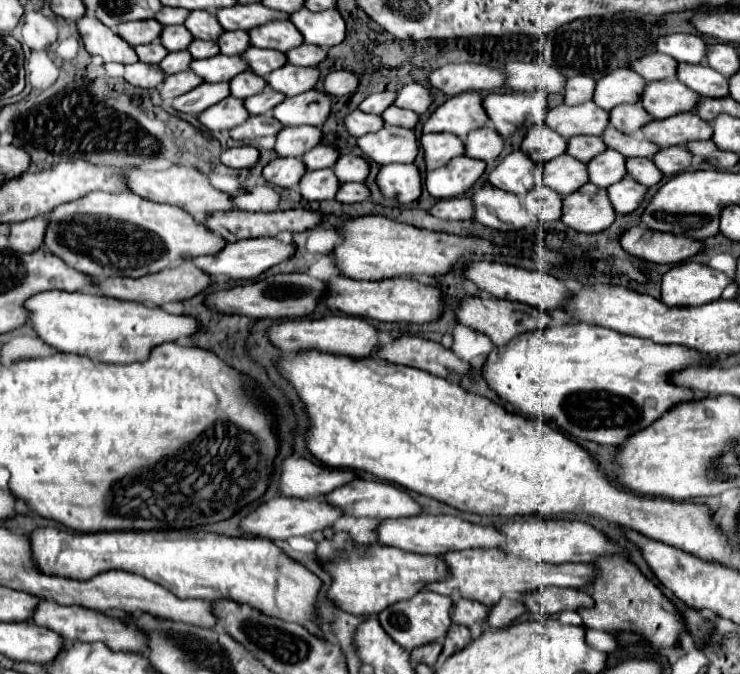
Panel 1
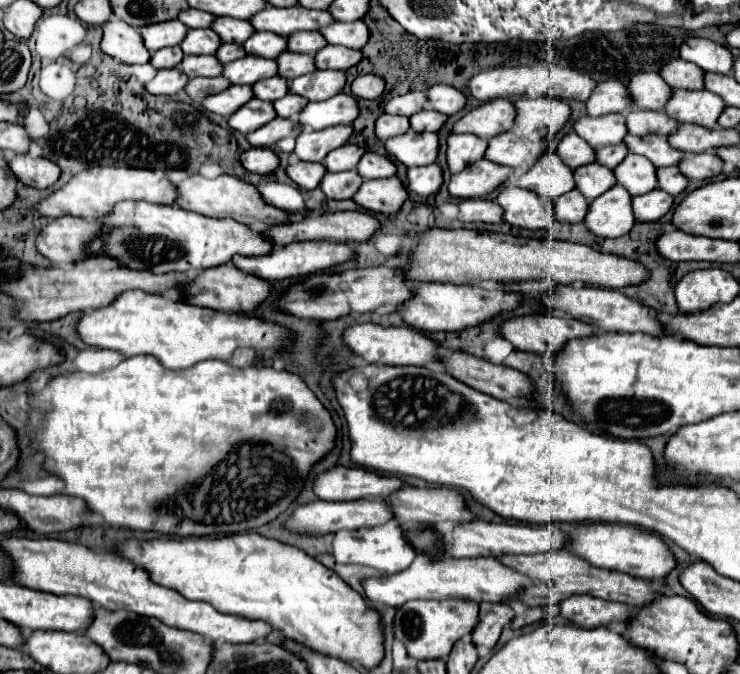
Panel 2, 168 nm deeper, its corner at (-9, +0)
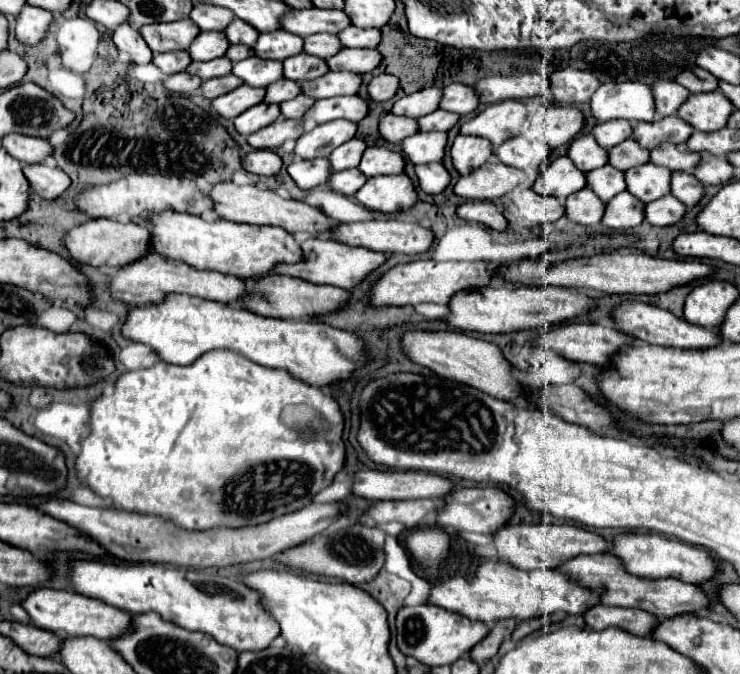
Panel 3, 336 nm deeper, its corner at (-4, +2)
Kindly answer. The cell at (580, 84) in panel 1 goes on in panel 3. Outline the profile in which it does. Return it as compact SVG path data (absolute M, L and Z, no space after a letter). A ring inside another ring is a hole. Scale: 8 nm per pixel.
M607 82L601 84L595 94L591 96L591 114L599 120L613 120L613 118L625 118L629 122L651 122L655 118L655 104L651 100L651 88L641 82Z

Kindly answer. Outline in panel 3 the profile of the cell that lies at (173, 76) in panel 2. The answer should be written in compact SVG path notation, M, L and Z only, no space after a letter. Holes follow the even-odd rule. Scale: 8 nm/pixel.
M179 72L179 74L171 74L163 78L163 88L167 88L169 92L189 92L189 90L197 90L199 88L201 78L191 76L187 72Z

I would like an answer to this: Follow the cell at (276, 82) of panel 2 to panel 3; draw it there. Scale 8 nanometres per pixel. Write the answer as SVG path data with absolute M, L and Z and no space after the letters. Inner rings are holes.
M281 78L279 82L273 82L265 88L265 102L271 104L271 102L285 102L285 100L291 100L295 98L297 94L301 94L299 90L299 82L293 82L293 80L287 80L287 78Z

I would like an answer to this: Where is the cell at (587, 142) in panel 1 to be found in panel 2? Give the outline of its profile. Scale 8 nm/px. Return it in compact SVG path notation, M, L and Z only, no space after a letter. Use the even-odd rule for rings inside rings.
M616 144L616 146L606 146L596 150L596 162L608 166L608 168L616 168L616 164L620 164L628 154L626 144Z

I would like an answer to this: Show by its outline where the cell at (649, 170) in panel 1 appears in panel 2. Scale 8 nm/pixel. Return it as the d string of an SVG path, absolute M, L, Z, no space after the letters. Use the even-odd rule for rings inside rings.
M678 166L658 168L656 174L658 174L658 188L672 194L672 196L678 196L688 186L688 178L678 170Z

